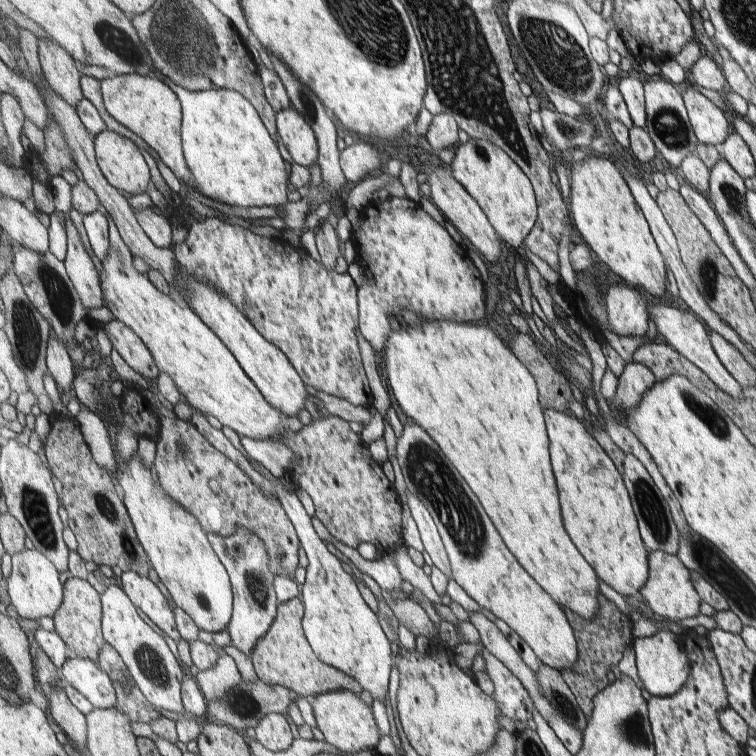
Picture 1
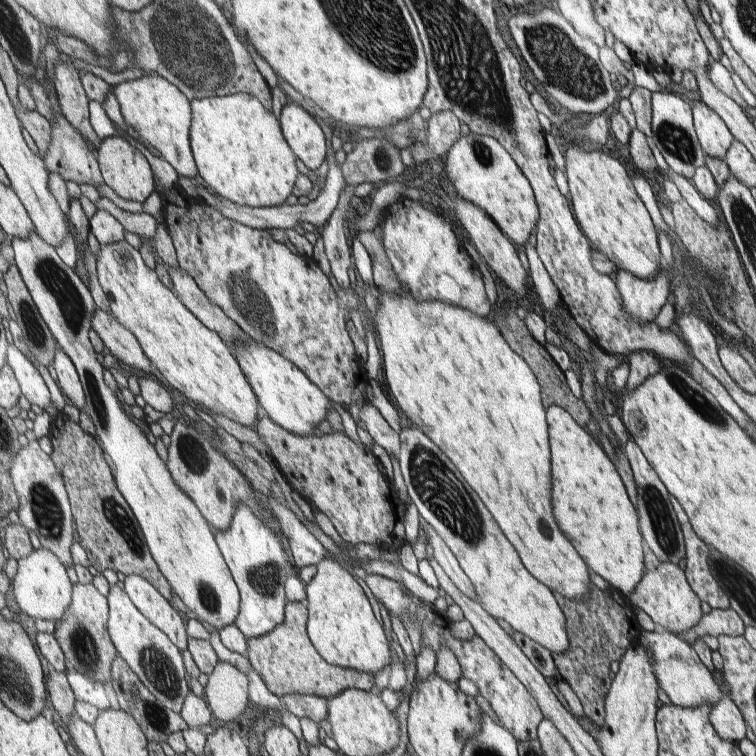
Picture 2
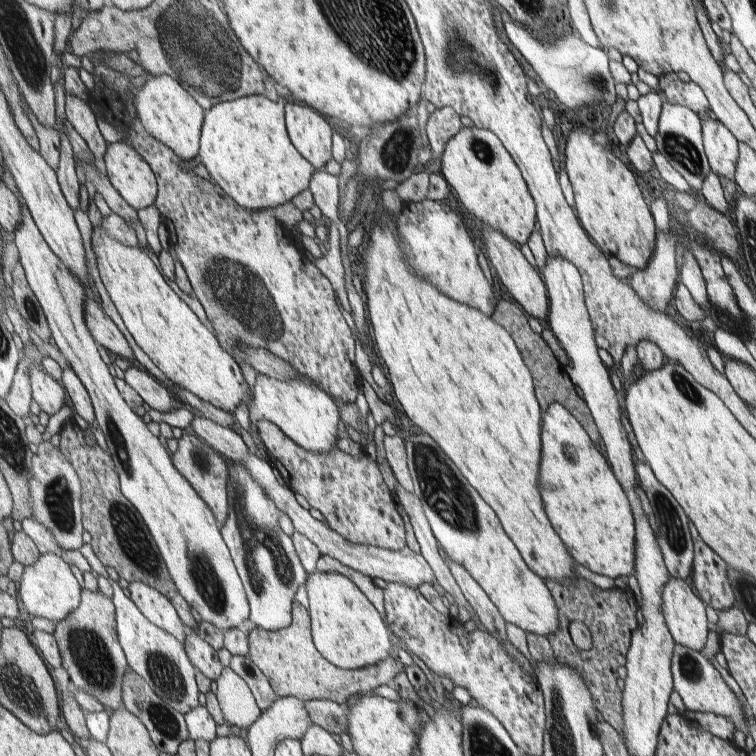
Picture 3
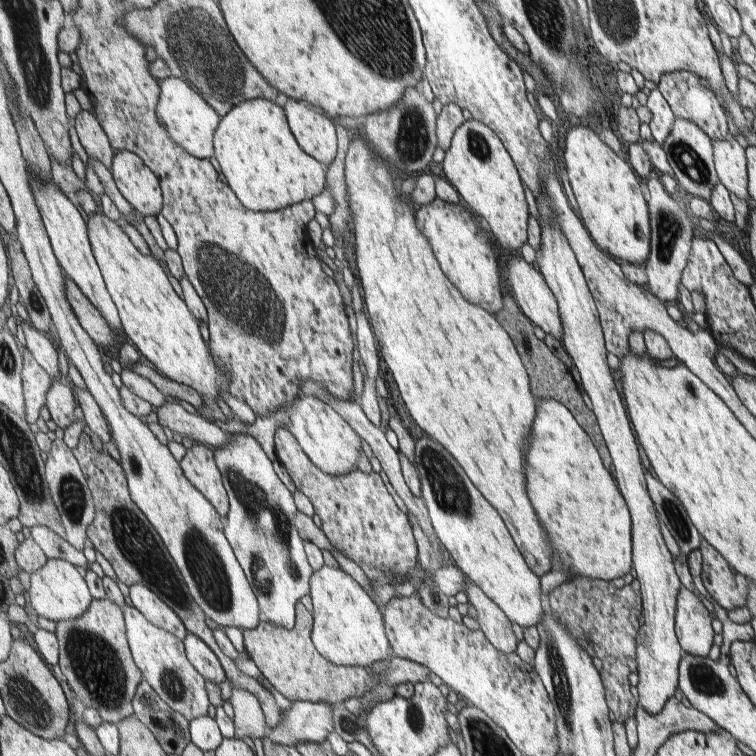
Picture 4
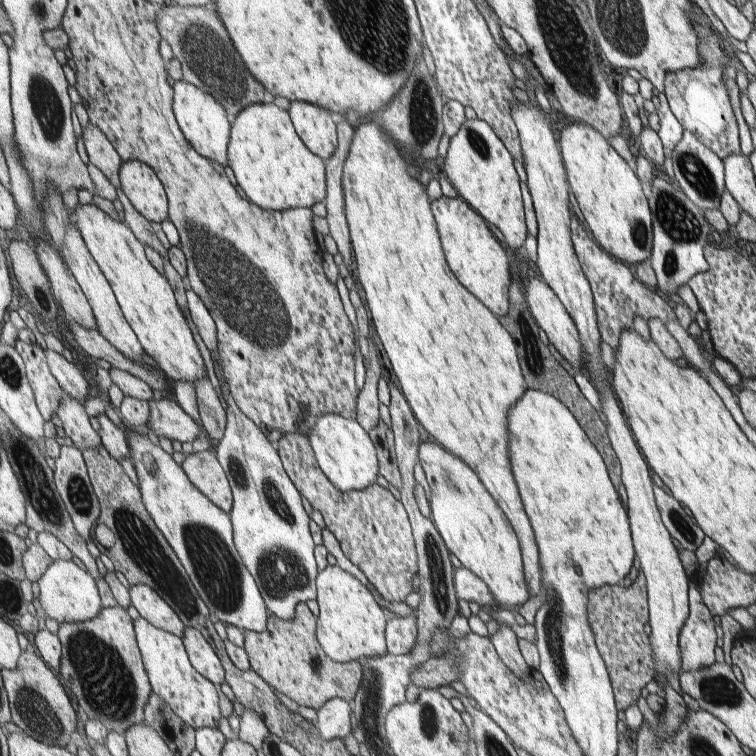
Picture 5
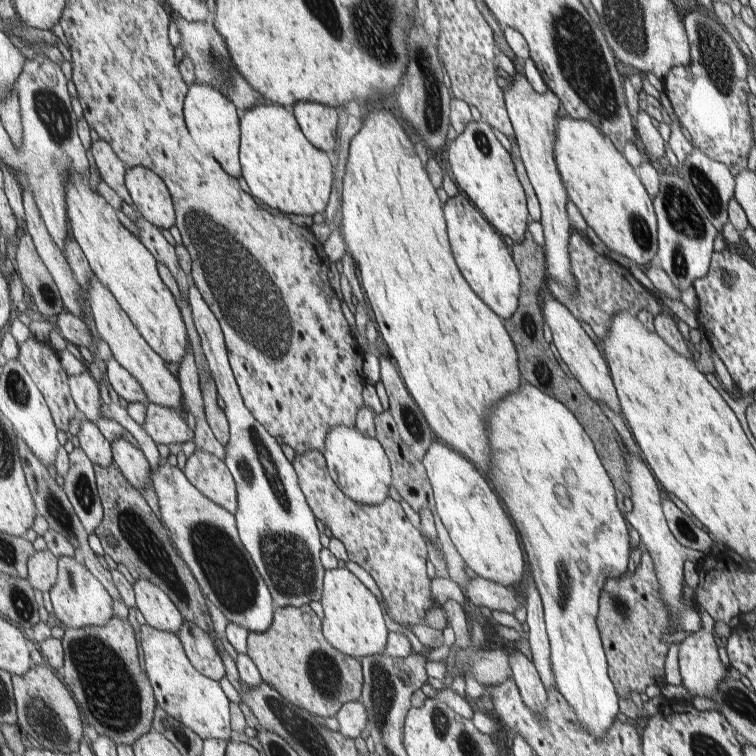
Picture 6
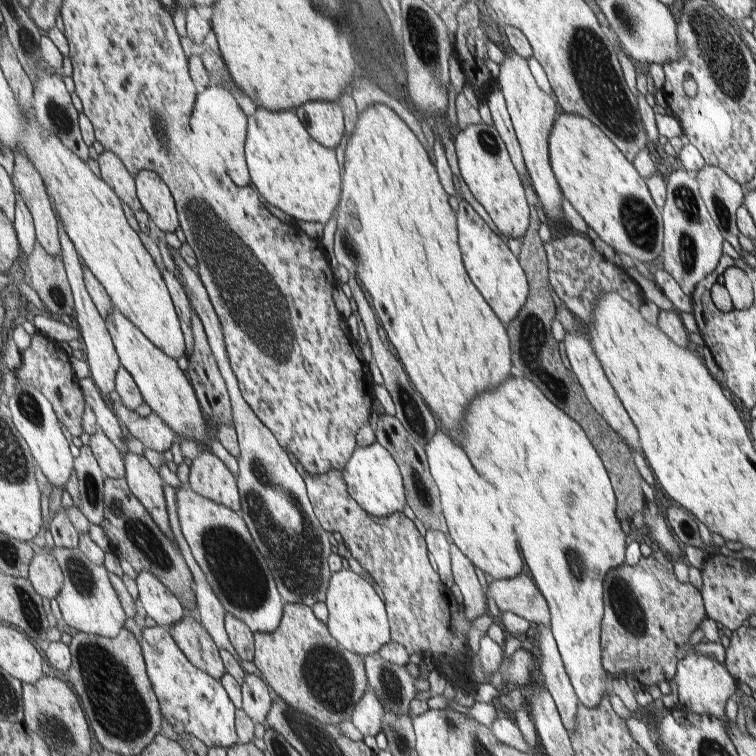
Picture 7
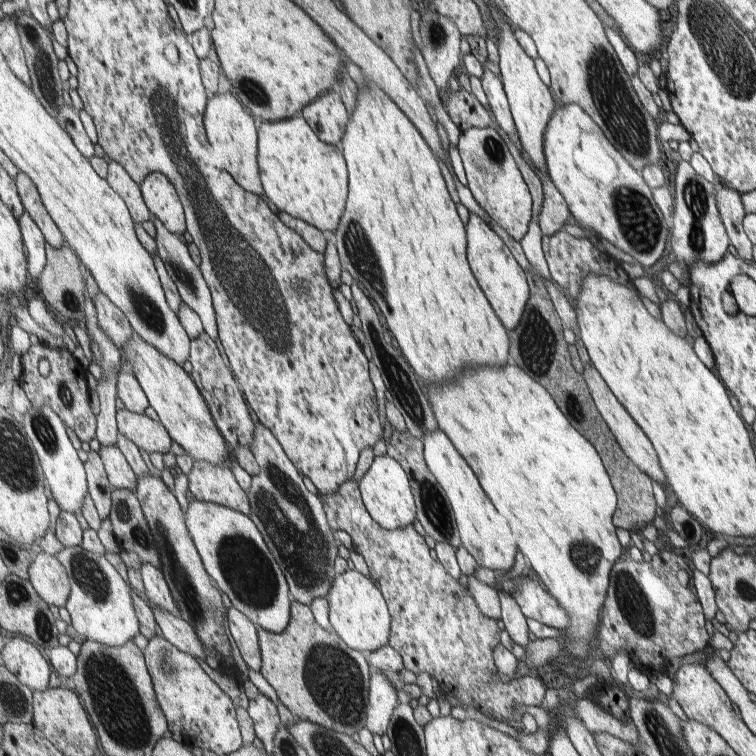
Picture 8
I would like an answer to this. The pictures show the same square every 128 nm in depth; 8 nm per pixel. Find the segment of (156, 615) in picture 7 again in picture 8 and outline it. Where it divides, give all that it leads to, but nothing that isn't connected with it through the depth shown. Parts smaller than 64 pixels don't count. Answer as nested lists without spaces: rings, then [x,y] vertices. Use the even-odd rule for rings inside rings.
[[[145,563],[141,567],[141,571],[144,585],[146,586],[145,594],[149,602],[151,602],[151,604],[157,603],[165,610],[179,616],[179,607],[175,602],[173,591],[161,568],[151,563]]]

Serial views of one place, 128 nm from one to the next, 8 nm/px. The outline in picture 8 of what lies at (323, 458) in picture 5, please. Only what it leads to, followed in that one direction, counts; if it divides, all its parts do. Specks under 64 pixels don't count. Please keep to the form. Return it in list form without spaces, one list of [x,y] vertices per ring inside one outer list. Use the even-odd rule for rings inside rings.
[[[386,454],[375,458],[366,477],[359,483],[359,490],[371,516],[383,525],[383,528],[403,529],[418,520],[418,506],[409,475],[391,455]]]

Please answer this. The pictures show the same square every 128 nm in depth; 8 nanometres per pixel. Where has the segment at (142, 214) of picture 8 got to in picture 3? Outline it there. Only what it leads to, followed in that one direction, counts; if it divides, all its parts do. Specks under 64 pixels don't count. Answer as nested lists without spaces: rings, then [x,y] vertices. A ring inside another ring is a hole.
[[[67,95],[65,100],[65,114],[67,122],[71,123],[77,132],[87,141],[89,148],[99,161],[103,161],[108,149],[108,142],[103,138],[99,124],[97,124],[97,112],[87,101],[77,96]]]

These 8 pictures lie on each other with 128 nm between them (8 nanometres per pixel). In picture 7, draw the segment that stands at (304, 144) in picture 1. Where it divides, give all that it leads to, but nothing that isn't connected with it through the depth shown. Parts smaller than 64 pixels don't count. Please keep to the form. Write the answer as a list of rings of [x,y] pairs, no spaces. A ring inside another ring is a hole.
[[[311,101],[296,111],[311,136],[326,147],[337,148],[347,135],[344,108],[338,101]]]

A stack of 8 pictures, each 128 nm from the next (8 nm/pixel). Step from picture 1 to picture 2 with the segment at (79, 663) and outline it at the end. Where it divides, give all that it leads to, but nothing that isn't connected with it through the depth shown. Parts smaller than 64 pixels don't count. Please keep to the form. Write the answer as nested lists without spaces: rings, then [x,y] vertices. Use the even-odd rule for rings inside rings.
[[[68,669],[66,673],[77,700],[92,704],[101,711],[109,709],[111,700],[107,696],[107,686],[94,681],[91,677],[79,672],[77,669]]]

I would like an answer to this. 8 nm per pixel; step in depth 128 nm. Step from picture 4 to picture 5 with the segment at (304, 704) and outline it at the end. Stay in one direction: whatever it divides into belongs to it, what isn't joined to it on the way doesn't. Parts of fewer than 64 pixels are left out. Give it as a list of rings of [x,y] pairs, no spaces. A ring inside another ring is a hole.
[[[334,698],[317,712],[317,721],[313,722],[319,735],[327,739],[346,739],[352,734],[353,707],[348,700]]]

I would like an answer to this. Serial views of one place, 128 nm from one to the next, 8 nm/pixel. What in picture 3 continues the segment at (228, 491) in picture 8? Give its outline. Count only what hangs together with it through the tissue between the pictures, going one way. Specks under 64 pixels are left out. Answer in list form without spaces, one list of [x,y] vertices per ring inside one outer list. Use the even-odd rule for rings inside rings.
[[[189,429],[184,430],[183,435],[178,441],[178,448],[173,454],[175,466],[183,476],[190,480],[193,488],[197,490],[199,496],[207,501],[211,510],[215,513],[217,520],[223,526],[228,519],[229,505],[229,464],[227,458],[214,449],[206,440],[203,440],[195,432]]]

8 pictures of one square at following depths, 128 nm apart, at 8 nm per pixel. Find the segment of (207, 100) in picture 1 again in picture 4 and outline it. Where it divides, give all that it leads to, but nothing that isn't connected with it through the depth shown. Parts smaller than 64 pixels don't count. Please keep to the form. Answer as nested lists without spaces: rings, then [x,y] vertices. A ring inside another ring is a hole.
[[[251,99],[233,107],[215,135],[215,164],[236,195],[252,211],[278,211],[304,200],[313,201],[325,189],[326,165],[307,154],[291,130],[286,109],[267,99]]]

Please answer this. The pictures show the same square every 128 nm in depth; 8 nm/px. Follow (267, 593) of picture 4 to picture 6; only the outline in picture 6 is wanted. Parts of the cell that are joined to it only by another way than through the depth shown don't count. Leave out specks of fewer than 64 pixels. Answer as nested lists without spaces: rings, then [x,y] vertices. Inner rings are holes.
[[[195,282],[190,288],[190,308],[193,311],[194,321],[208,360],[210,377],[218,386],[219,395],[225,402],[224,411],[230,422],[231,440],[226,446],[227,456],[225,461],[238,485],[239,508],[235,515],[244,547],[248,550],[248,554],[252,556],[257,570],[263,575],[277,606],[283,608],[302,607],[315,601],[321,601],[327,571],[322,563],[322,550],[324,548],[321,544],[321,530],[317,526],[314,509],[310,507],[310,503],[306,499],[306,493],[303,492],[298,472],[294,464],[289,462],[289,458],[285,456],[279,438],[274,437],[255,418],[251,409],[246,405],[230,363],[222,324],[219,322],[218,316],[215,316],[215,313],[211,310],[210,304],[204,299]]]

